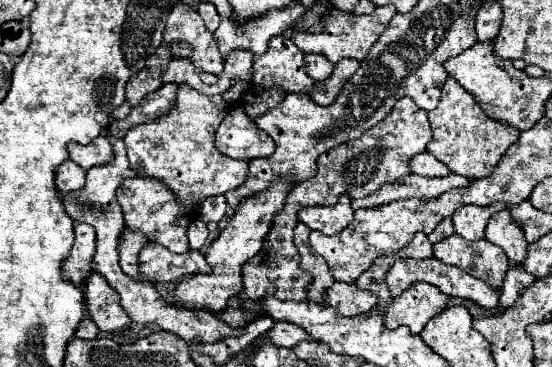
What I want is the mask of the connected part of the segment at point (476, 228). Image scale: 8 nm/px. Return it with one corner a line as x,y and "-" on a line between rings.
495,202
493,206
461,206
453,214
455,232
465,240
483,240
485,238
485,224
491,214
507,208
503,202

